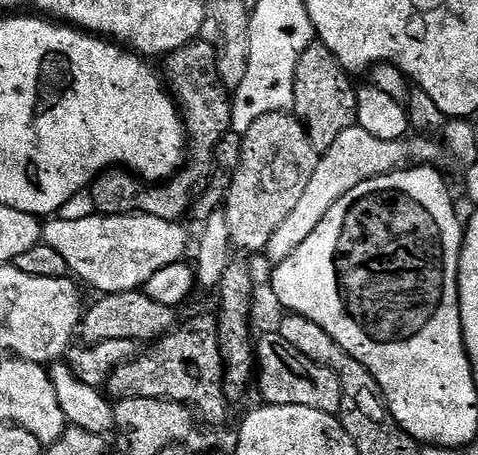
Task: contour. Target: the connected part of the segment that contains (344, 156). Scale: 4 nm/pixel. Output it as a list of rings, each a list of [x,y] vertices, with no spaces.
[[[350,126],[345,132],[337,136],[336,143],[324,151],[319,158],[317,168],[314,169],[313,177],[305,188],[301,201],[289,212],[289,217],[273,232],[265,251],[267,257],[274,264],[289,260],[309,236],[313,236],[313,228],[329,216],[329,208],[337,204],[341,196],[365,180],[376,178],[379,175],[388,174],[391,171],[402,169],[407,163],[432,165],[439,154],[439,146],[434,139],[427,136],[413,136],[406,140],[385,141],[378,140],[377,136],[370,135],[360,126]]]

